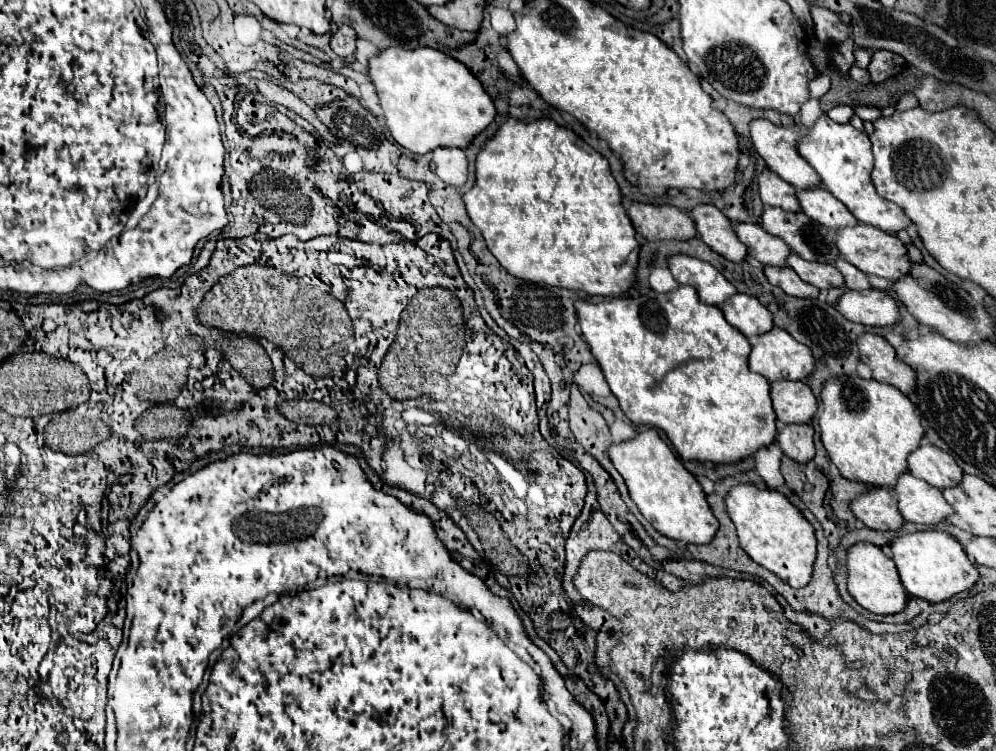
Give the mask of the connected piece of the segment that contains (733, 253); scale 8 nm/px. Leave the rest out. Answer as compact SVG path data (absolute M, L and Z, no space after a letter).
M699 204L691 210L691 218L695 220L701 240L711 250L725 256L731 262L745 260L747 246L735 236L733 222L721 210L717 210L711 204Z

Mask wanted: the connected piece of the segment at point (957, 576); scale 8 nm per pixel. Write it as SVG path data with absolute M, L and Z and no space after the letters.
M925 530L907 536L897 536L891 542L891 552L905 590L913 598L923 598L931 604L949 600L959 592L971 590L973 584L979 580L979 570L975 568L975 564L969 562L963 546L947 532Z

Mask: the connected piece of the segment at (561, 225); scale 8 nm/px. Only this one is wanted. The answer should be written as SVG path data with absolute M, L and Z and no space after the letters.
M549 118L543 120L535 120L535 122L519 122L519 120L507 120L497 134L485 144L485 148L479 152L477 156L477 180L475 186L463 196L465 206L467 206L467 214L469 218L475 222L475 226L483 232L483 238L487 242L487 248L493 252L493 256L499 260L499 264L515 278L521 280L529 280L535 284L549 284L549 286L557 286L557 288L569 288L569 290L583 290L591 296L617 296L627 292L633 284L635 284L635 270L637 270L637 262L639 262L639 242L635 238L635 228L621 204L621 192L619 186L615 182L615 178L611 176L609 170L609 162L597 152L593 150L589 144L585 144L571 128L563 128L559 124L555 124Z

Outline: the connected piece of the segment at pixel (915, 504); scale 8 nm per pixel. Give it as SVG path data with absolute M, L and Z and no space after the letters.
M909 472L897 480L893 492L899 502L899 512L907 522L937 526L947 522L947 516L953 512L939 488L915 478Z

